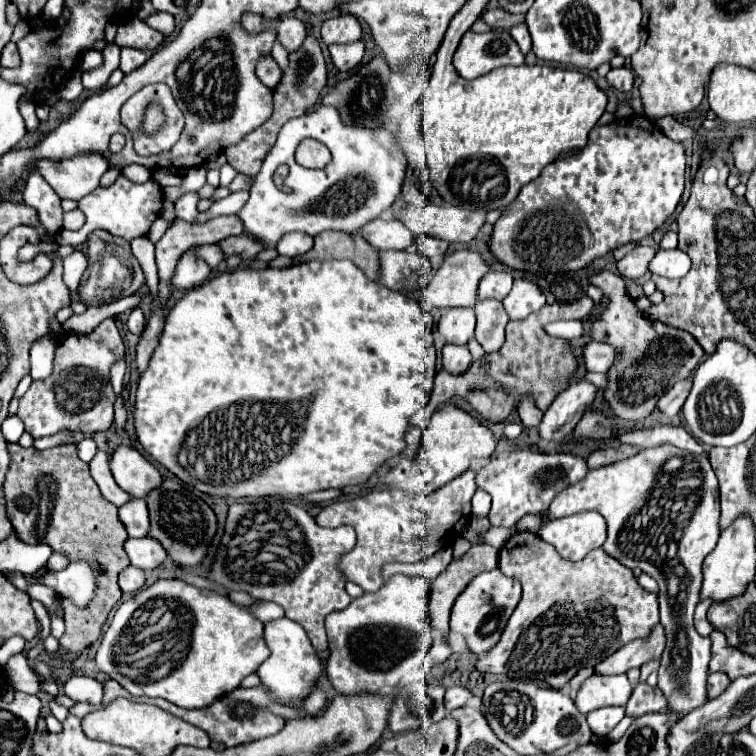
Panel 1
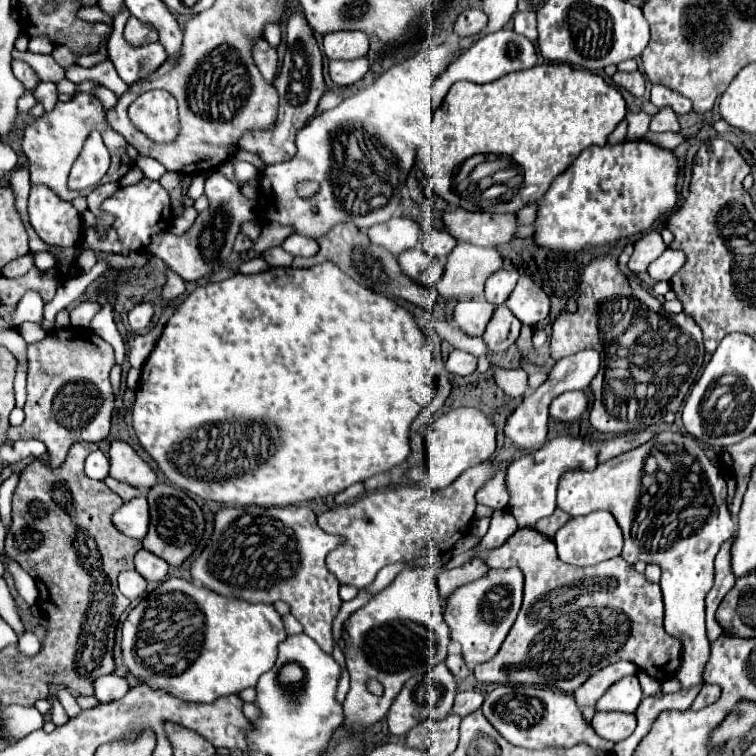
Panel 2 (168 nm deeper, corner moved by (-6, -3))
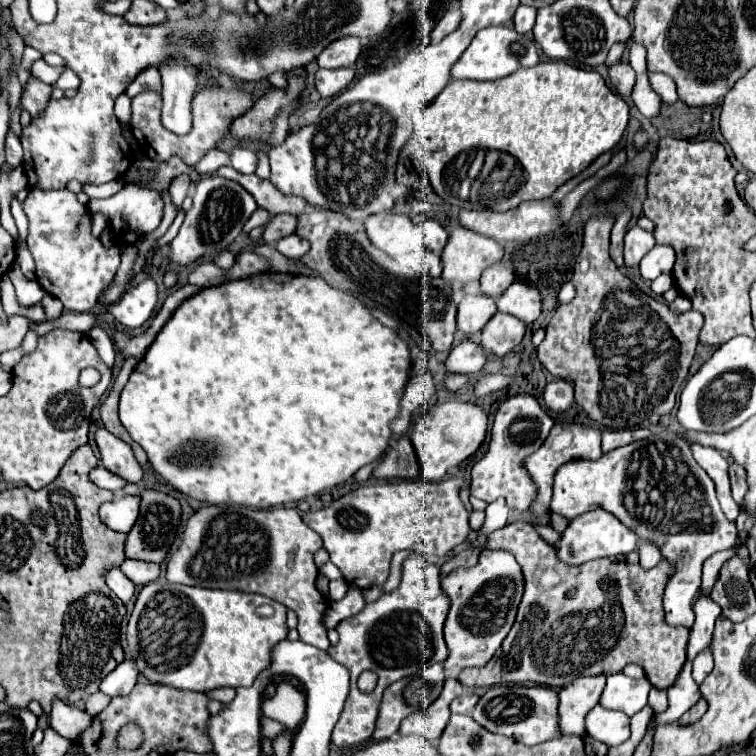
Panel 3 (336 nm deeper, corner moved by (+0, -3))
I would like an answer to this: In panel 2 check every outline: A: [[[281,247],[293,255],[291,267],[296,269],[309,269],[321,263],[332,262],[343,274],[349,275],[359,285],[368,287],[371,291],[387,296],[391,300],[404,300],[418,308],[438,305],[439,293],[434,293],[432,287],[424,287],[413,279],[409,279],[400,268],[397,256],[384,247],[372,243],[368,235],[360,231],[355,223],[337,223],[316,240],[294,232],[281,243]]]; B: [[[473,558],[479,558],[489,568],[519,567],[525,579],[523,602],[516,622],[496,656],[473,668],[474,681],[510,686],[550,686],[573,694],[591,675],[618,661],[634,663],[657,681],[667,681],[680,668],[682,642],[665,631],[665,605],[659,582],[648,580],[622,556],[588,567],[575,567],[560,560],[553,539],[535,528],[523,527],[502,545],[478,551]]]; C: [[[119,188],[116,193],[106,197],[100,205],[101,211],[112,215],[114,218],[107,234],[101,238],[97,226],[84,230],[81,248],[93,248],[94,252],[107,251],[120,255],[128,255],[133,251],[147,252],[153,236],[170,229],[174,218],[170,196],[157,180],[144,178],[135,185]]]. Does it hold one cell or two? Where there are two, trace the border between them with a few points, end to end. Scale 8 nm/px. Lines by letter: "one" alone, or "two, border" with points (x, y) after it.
A: two, border (314, 240), (318, 246), (314, 254), (307, 257), (299, 255), (294, 257)
B: one
C: one

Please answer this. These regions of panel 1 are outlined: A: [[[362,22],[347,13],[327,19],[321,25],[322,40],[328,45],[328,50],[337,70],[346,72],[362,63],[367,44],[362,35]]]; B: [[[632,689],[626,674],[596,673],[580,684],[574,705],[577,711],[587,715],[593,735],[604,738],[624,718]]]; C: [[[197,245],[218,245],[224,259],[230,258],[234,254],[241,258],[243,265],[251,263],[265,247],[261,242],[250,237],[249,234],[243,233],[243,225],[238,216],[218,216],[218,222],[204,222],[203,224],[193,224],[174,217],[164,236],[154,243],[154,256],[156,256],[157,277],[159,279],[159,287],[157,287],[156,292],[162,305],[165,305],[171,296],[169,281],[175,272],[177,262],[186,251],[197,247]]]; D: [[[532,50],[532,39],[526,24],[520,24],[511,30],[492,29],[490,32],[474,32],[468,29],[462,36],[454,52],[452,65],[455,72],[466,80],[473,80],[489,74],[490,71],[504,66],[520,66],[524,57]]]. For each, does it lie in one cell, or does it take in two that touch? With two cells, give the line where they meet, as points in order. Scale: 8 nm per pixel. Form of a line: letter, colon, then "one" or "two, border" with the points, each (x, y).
A: two, border (363, 38), (345, 43), (330, 43), (328, 45)
B: two, border (624, 706), (607, 705), (598, 707), (586, 714)
C: two, border (243, 233), (224, 238), (218, 244)
D: two, border (509, 31), (511, 38), (524, 56)

